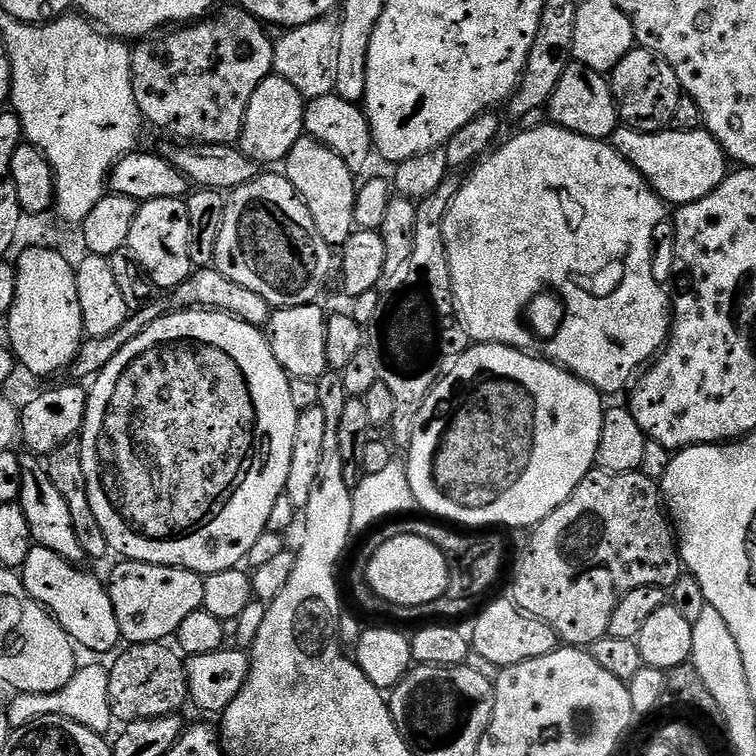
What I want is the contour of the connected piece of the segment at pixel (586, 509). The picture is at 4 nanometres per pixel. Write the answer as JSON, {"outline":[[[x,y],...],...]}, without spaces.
{"outline":[[[599,466],[593,467],[592,471],[586,474],[586,478],[582,478],[582,482],[578,482],[574,494],[570,494],[570,498],[566,498],[566,502],[562,502],[562,506],[558,506],[558,510],[550,513],[542,523],[535,525],[532,534],[532,545],[528,548],[528,557],[521,562],[520,569],[517,570],[516,577],[512,580],[510,599],[526,614],[546,622],[565,645],[573,648],[587,649],[594,642],[598,642],[603,636],[608,635],[608,627],[610,626],[610,618],[614,615],[614,608],[618,606],[618,602],[623,596],[630,594],[630,590],[638,590],[642,586],[654,586],[668,590],[682,575],[678,541],[662,499],[659,483],[651,480],[641,471],[607,472],[606,469]]]}

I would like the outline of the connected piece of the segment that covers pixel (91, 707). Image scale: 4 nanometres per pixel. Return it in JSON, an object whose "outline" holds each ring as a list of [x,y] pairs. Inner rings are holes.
{"outline":[[[88,664],[77,667],[74,678],[62,686],[57,692],[34,694],[21,692],[14,702],[6,707],[8,713],[9,729],[15,730],[30,726],[30,722],[41,720],[43,716],[61,716],[70,718],[70,722],[78,722],[78,726],[86,726],[86,730],[94,730],[101,734],[108,734],[114,727],[112,711],[110,710],[110,682],[108,681],[108,668],[100,664]]]}

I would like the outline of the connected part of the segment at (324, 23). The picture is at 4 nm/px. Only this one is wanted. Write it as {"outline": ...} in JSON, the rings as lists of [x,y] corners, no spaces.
{"outline":[[[332,18],[306,22],[306,26],[287,29],[281,36],[284,37],[275,41],[272,63],[275,75],[286,78],[294,90],[303,94],[305,101],[333,95],[336,91],[334,77],[338,75],[339,23]]]}

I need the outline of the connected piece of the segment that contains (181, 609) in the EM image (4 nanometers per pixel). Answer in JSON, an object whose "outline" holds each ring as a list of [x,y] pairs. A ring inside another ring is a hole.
{"outline":[[[121,559],[119,563],[106,576],[106,587],[114,606],[114,618],[118,618],[121,641],[129,645],[171,641],[182,621],[203,609],[204,577],[197,572],[137,560]]]}

